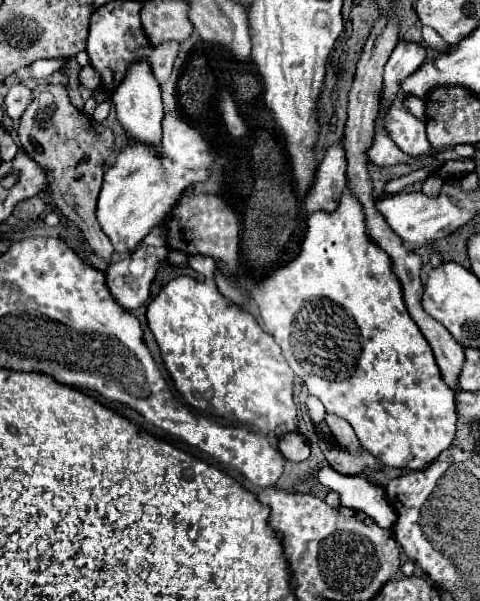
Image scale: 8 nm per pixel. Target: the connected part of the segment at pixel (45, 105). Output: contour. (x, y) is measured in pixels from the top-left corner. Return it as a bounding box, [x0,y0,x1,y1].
[18,83,114,263]

